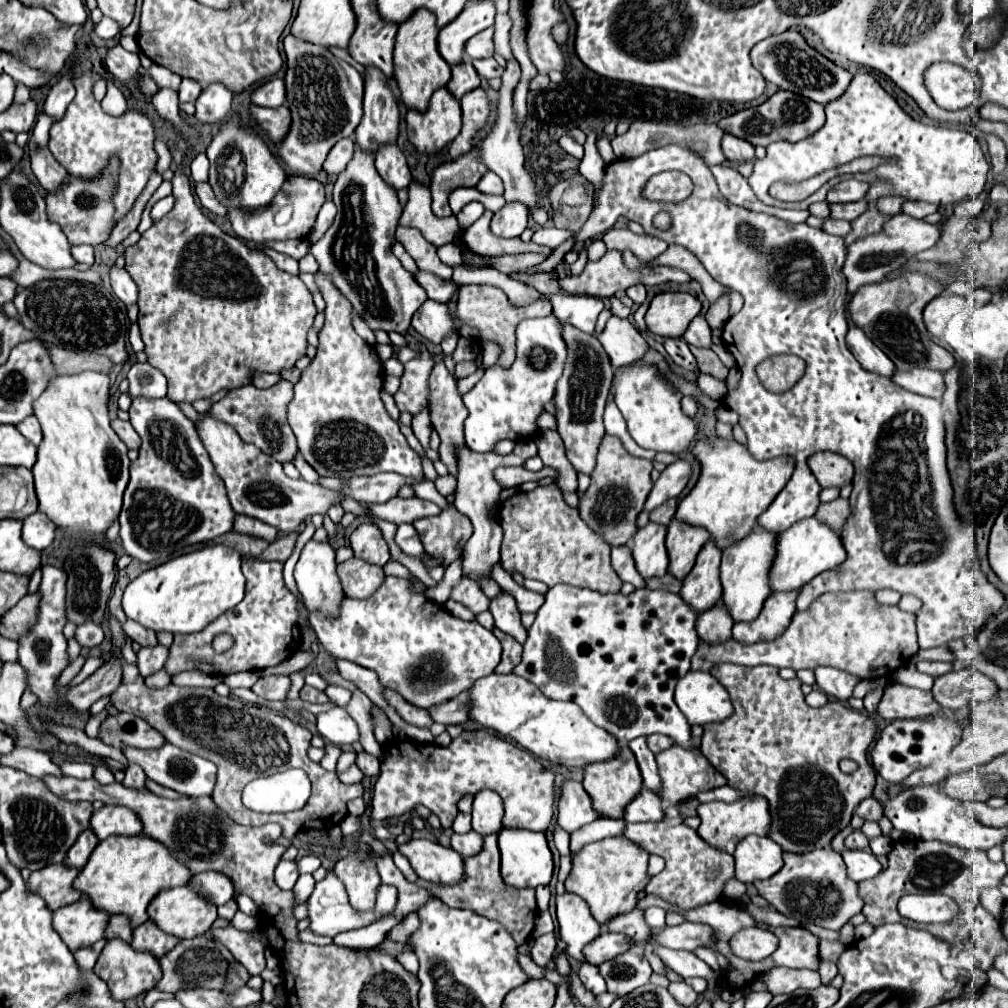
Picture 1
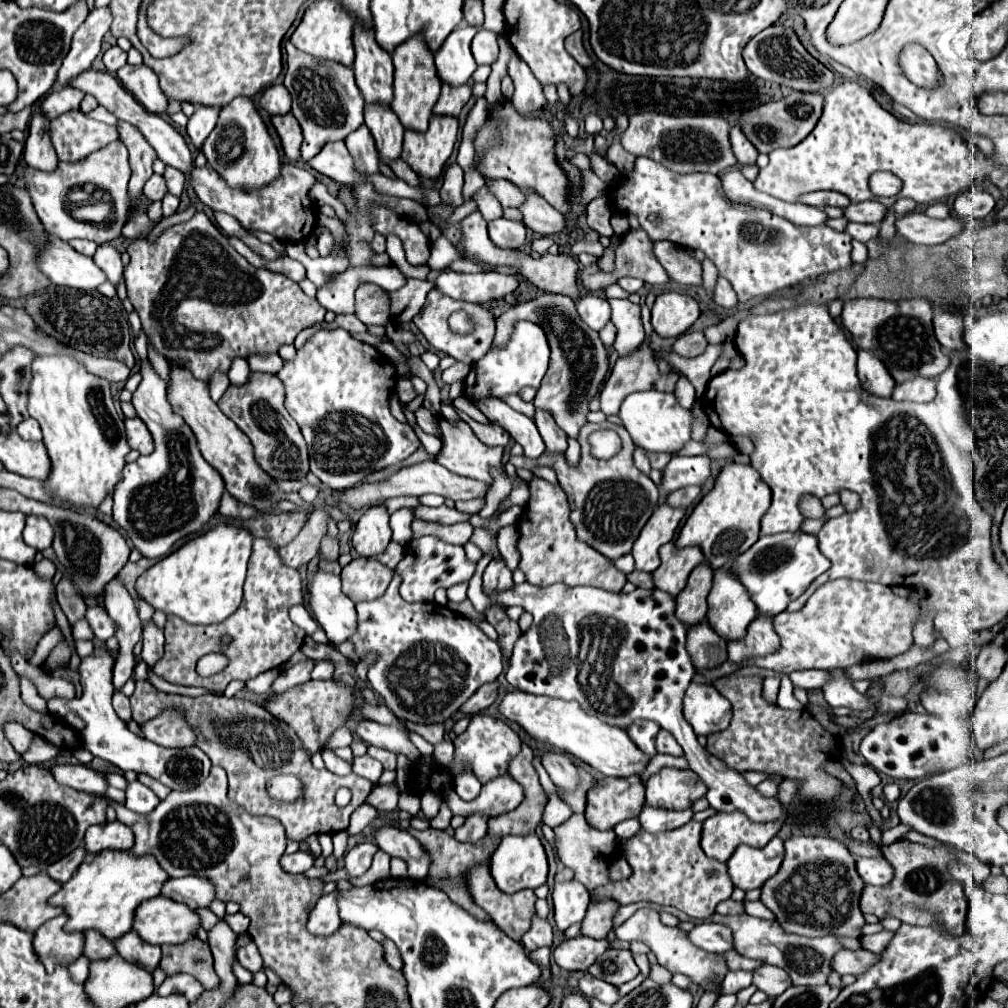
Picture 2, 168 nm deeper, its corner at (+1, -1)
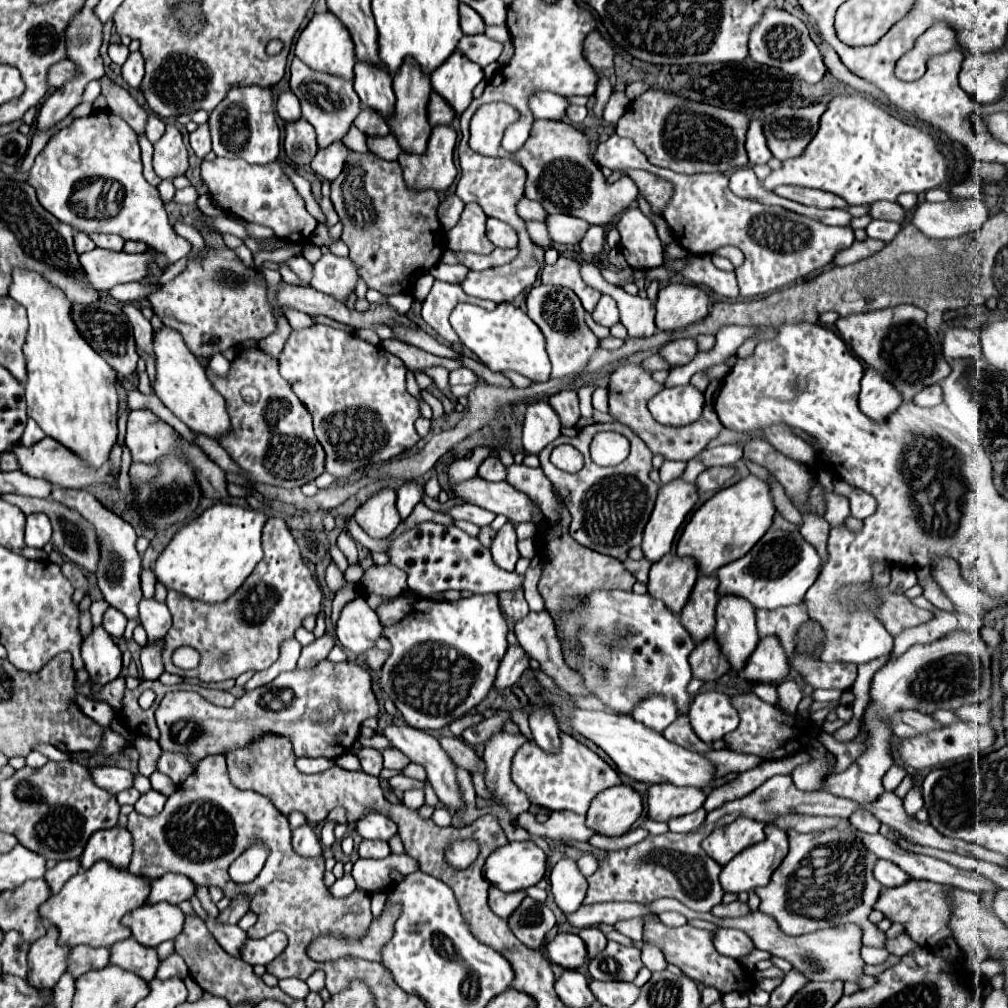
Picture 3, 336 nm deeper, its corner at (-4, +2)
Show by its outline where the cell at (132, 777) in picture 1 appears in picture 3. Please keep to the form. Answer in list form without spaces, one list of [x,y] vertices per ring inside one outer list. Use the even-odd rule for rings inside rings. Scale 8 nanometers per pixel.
[[[150,790],[148,794],[142,794],[140,796],[140,800],[134,804],[134,808],[142,816],[156,816],[156,814],[162,812],[164,802],[166,802],[166,796],[164,794],[160,794],[156,790]]]

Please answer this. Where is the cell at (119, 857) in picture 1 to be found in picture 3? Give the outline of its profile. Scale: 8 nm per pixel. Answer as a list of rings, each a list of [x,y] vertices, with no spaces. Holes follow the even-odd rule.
[[[100,862],[86,872],[80,870],[76,876],[72,876],[58,894],[50,896],[38,908],[38,914],[42,920],[48,920],[58,928],[60,946],[74,948],[86,944],[92,948],[100,946],[110,948],[114,942],[130,938],[130,930],[124,928],[120,920],[126,912],[132,912],[138,906],[142,906],[146,896],[148,896],[148,882],[126,870],[116,870]]]

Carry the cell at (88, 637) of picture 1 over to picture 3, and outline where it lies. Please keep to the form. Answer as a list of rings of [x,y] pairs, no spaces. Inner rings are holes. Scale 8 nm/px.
[[[110,606],[110,608],[106,610],[106,614],[104,614],[102,626],[106,628],[106,632],[108,632],[110,636],[120,638],[120,636],[124,634],[124,628],[126,628],[126,616],[124,616],[120,610],[116,610],[116,608]]]

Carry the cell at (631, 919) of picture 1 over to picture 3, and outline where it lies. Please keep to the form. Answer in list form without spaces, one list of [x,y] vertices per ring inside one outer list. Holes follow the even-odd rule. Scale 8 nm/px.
[[[646,914],[644,916],[644,940],[656,944],[664,952],[666,960],[670,964],[678,966],[688,978],[692,978],[696,982],[702,982],[704,986],[712,986],[720,994],[746,992],[748,988],[752,990],[756,986],[754,978],[748,976],[748,970],[738,960],[722,956],[722,954],[718,956],[718,952],[716,952],[716,948],[712,944],[712,936],[714,936],[714,932],[698,930],[698,928],[688,926],[688,924],[680,926],[680,928],[664,926],[656,914]]]

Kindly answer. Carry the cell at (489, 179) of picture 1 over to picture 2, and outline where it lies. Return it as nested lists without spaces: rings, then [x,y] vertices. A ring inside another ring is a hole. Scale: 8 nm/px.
[[[491,179],[489,181],[489,191],[497,197],[497,201],[503,207],[519,207],[523,203],[523,191],[519,187],[515,187],[511,181],[507,179]]]

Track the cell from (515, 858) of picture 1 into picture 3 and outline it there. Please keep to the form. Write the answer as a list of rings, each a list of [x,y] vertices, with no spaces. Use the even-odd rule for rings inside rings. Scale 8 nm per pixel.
[[[508,842],[492,852],[484,864],[486,880],[504,892],[536,886],[544,872],[546,854],[534,842]]]

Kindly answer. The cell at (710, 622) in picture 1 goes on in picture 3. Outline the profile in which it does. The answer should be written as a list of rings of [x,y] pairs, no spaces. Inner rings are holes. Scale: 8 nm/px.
[[[708,638],[700,642],[692,654],[690,654],[690,668],[692,668],[692,678],[702,680],[702,682],[712,682],[730,672],[726,656],[720,652],[718,644],[714,638]]]

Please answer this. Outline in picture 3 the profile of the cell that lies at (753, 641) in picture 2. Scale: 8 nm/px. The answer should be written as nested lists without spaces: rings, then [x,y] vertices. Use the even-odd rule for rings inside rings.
[[[768,636],[758,642],[746,666],[740,670],[740,678],[748,682],[774,684],[778,680],[784,680],[788,672],[790,672],[790,666],[780,642],[774,636]]]

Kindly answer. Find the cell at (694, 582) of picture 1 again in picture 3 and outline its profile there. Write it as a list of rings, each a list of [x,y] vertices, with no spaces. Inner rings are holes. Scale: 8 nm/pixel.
[[[700,576],[688,604],[680,612],[680,622],[692,636],[694,644],[714,634],[714,608],[718,604],[718,578]]]

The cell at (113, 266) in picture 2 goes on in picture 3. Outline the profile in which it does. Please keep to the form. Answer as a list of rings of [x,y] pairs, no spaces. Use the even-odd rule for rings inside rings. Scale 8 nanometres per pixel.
[[[88,234],[92,240],[94,240],[94,244],[96,246],[100,246],[100,248],[108,248],[108,250],[122,250],[122,246],[124,246],[124,240],[120,238],[120,236],[116,236],[116,234]]]

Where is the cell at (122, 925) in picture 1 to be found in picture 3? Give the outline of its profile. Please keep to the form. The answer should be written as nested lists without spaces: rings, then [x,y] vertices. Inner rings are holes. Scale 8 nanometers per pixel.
[[[76,946],[68,952],[68,968],[66,972],[72,976],[86,974],[90,970],[100,970],[108,966],[110,952],[106,948],[90,948],[90,946]]]

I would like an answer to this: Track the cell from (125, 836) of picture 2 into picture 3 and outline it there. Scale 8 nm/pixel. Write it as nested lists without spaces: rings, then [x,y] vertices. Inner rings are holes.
[[[114,826],[110,830],[100,830],[90,836],[80,856],[80,866],[88,870],[98,860],[104,860],[112,868],[126,870],[130,858],[132,858],[132,836],[128,830]]]

